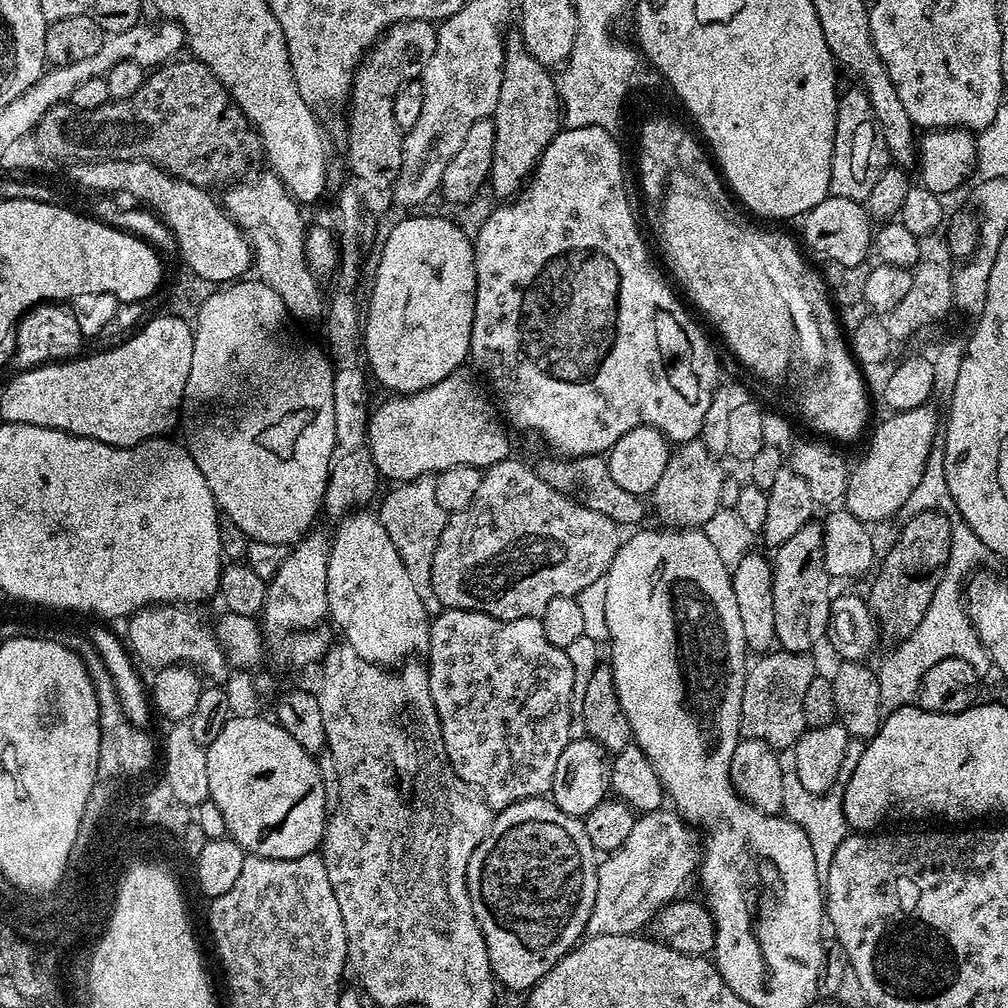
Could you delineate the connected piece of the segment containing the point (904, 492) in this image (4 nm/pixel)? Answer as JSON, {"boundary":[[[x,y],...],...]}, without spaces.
{"boundary":[[[932,406],[892,412],[889,417],[877,426],[864,457],[851,465],[848,474],[848,492],[843,503],[847,511],[865,522],[888,520],[895,512],[904,512],[904,503],[918,482],[922,482],[932,444],[938,439],[938,429],[942,424]]]}

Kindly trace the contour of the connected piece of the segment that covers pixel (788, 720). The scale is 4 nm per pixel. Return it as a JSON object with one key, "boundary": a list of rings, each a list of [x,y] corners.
{"boundary":[[[772,650],[751,661],[744,674],[740,730],[747,739],[765,740],[777,750],[791,749],[806,730],[802,701],[818,668],[807,652]]]}

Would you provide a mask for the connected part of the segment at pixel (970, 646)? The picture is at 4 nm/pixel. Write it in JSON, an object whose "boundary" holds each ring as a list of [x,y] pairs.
{"boundary":[[[953,517],[951,521],[951,546],[947,566],[944,567],[938,590],[934,590],[934,598],[930,598],[930,606],[926,606],[922,622],[918,622],[914,634],[899,641],[897,648],[900,649],[890,653],[881,662],[880,668],[875,669],[880,702],[885,709],[909,707],[920,695],[920,683],[926,670],[942,662],[942,658],[962,658],[962,662],[968,662],[977,674],[984,674],[990,668],[988,651],[968,617],[965,590],[967,580],[979,569],[977,567],[993,560],[994,553],[960,517]]]}

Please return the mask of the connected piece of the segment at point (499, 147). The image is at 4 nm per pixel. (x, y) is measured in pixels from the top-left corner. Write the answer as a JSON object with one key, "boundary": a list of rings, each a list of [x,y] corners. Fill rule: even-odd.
{"boundary":[[[520,38],[509,39],[504,49],[504,73],[502,74],[502,90],[498,94],[498,106],[491,117],[494,126],[494,158],[492,159],[492,175],[490,192],[500,198],[512,198],[525,187],[526,181],[536,170],[536,163],[544,148],[556,137],[562,128],[562,105],[557,81],[547,67],[540,64],[527,51]]]}

